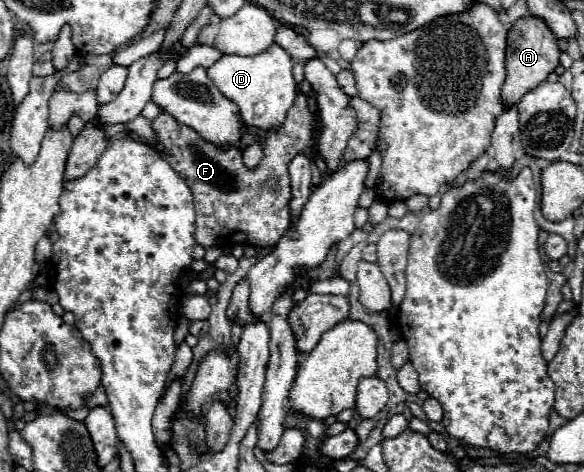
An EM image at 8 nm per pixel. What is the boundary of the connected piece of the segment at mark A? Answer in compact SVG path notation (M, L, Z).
M526 16L512 24L508 32L508 48L506 48L506 80L502 86L502 102L504 108L518 104L518 100L528 92L534 90L540 82L546 80L546 76L558 66L558 44L554 34L548 30L544 20Z

